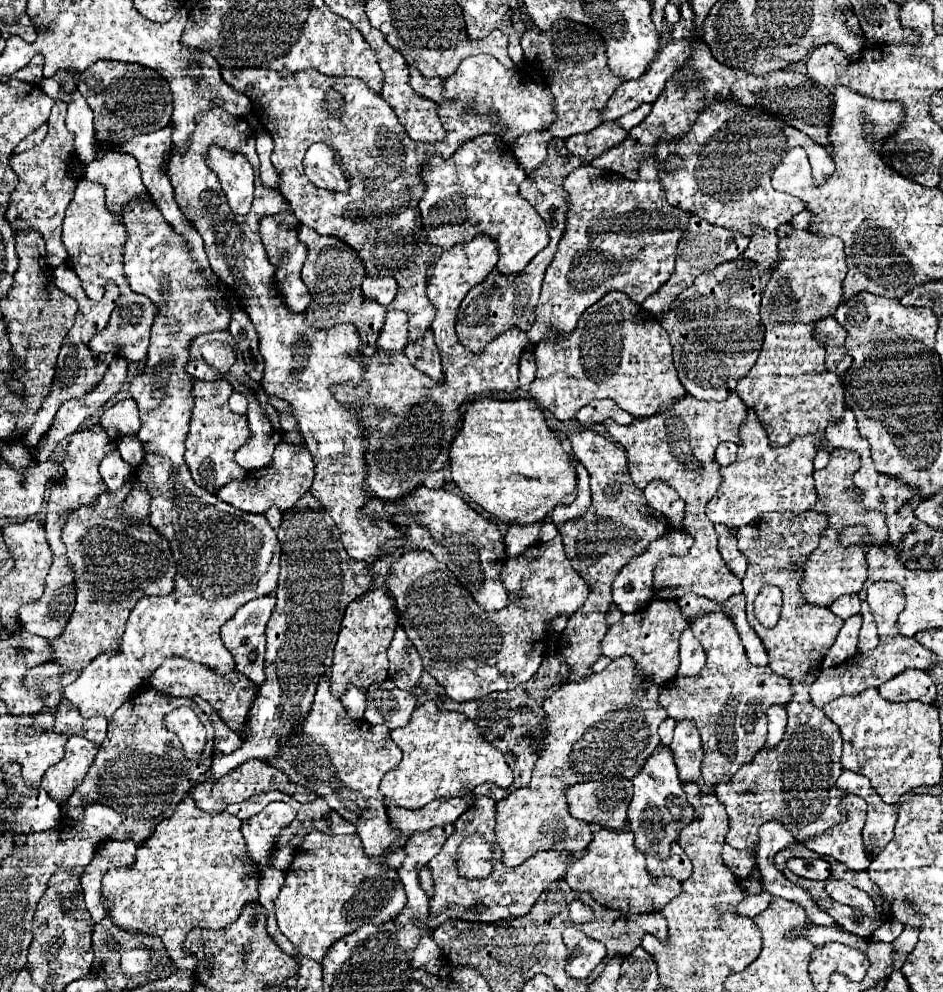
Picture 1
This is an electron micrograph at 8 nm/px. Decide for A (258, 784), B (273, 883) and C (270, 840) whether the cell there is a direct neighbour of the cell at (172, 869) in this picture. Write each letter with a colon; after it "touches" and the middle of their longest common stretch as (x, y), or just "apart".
A: touches (202, 808)
B: touches (258, 885)
C: touches (246, 848)

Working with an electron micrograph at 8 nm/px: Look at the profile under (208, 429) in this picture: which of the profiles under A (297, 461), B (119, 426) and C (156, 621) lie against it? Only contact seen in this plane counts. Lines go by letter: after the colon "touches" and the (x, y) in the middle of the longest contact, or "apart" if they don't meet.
A: touches (229, 481)
B: apart
C: touches (184, 445)

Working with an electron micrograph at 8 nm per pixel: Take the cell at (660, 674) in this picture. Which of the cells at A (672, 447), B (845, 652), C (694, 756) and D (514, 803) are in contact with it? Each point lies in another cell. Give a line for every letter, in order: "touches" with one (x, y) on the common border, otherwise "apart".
A: touches (664, 599)
B: apart
C: apart
D: touches (637, 668)

